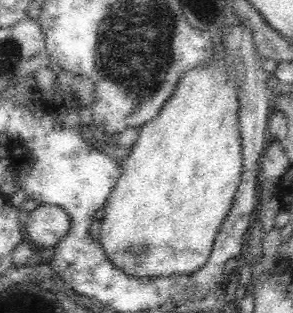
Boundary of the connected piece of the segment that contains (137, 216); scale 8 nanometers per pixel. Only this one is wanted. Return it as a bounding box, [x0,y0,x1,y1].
[99,55,243,279]

